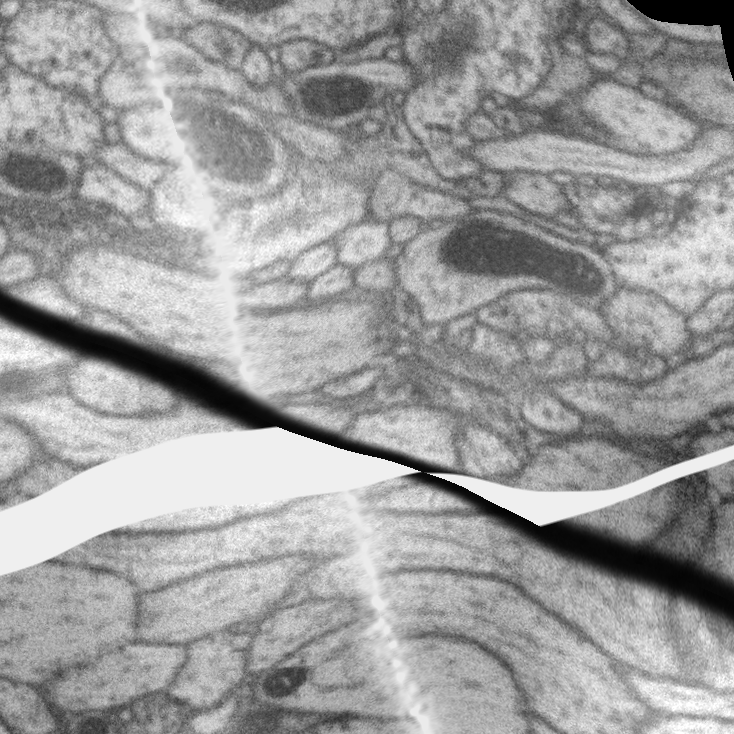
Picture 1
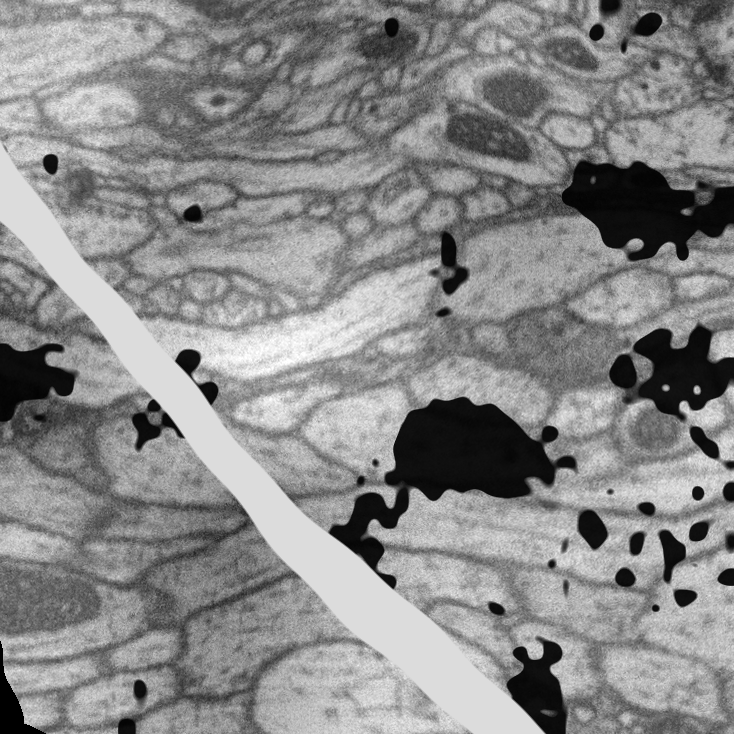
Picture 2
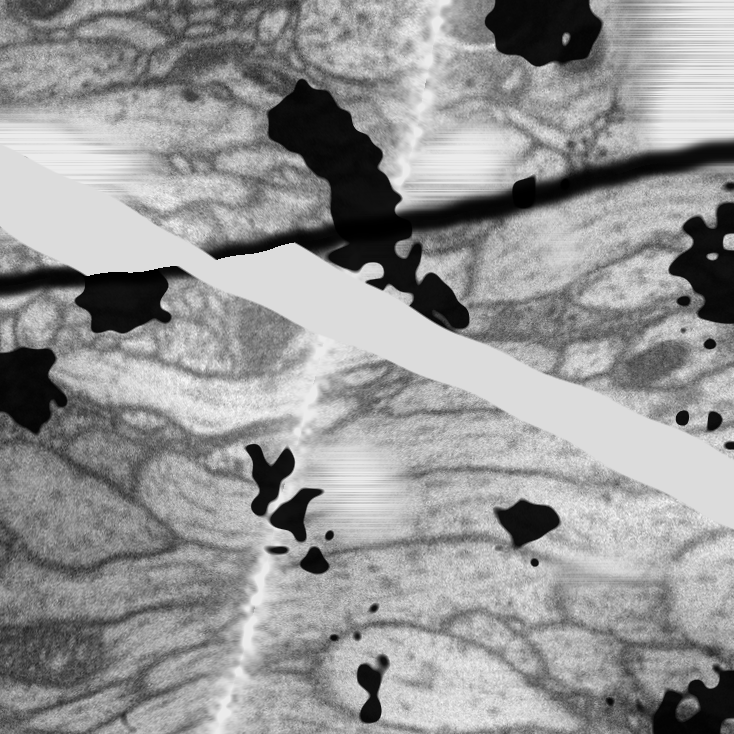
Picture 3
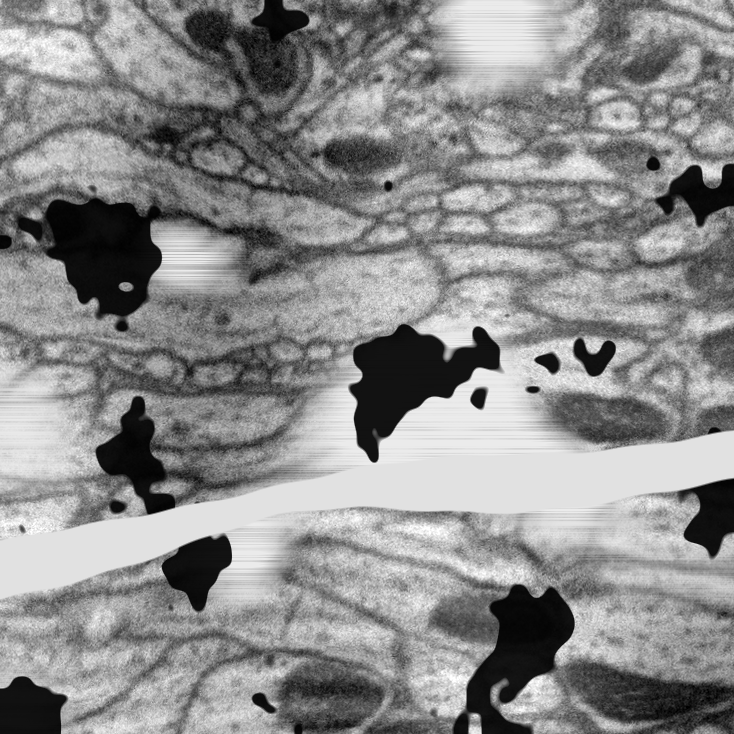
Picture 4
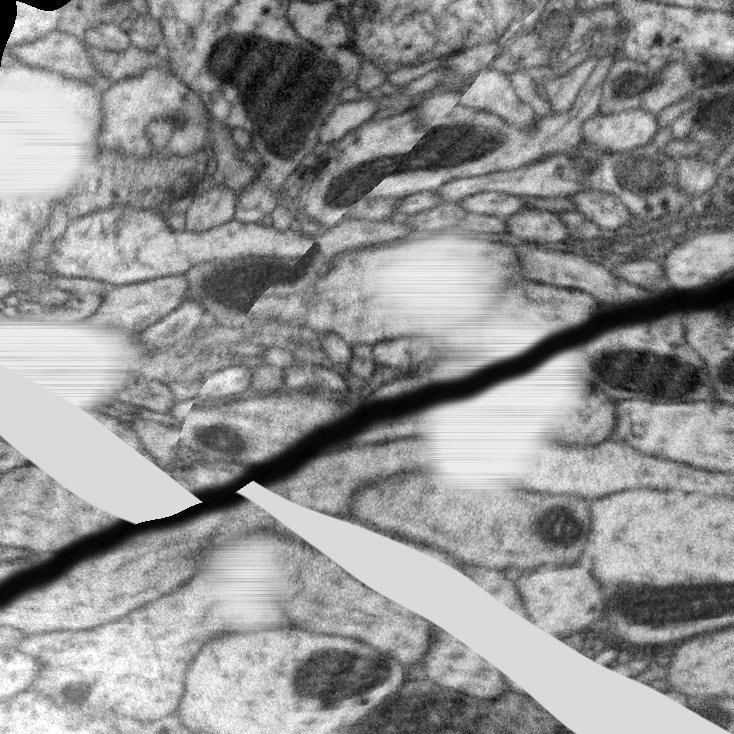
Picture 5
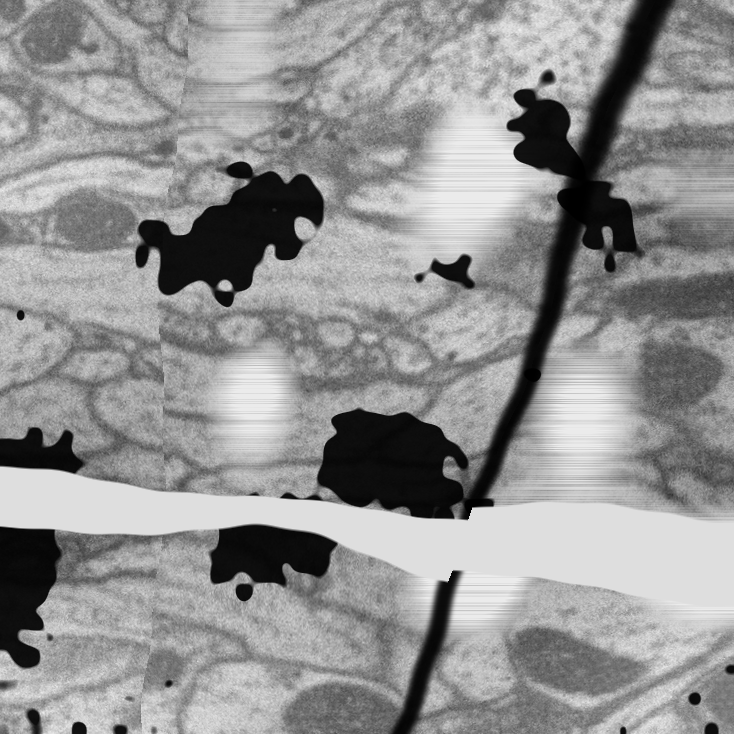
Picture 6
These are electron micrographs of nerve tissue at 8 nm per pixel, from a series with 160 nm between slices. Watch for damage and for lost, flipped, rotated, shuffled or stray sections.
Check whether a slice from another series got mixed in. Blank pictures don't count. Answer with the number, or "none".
none

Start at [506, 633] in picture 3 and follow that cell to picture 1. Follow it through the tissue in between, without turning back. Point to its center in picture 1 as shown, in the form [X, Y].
[282, 633]

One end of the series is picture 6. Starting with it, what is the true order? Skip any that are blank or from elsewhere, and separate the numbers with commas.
6, 4, 5, 1, 2, 3

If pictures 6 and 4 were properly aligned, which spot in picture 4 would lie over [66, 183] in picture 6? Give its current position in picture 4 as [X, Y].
[46, 160]

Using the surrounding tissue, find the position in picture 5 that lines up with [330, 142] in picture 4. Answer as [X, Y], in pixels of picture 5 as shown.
[343, 162]

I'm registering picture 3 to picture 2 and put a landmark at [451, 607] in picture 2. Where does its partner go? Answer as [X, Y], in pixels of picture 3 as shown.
[447, 612]

